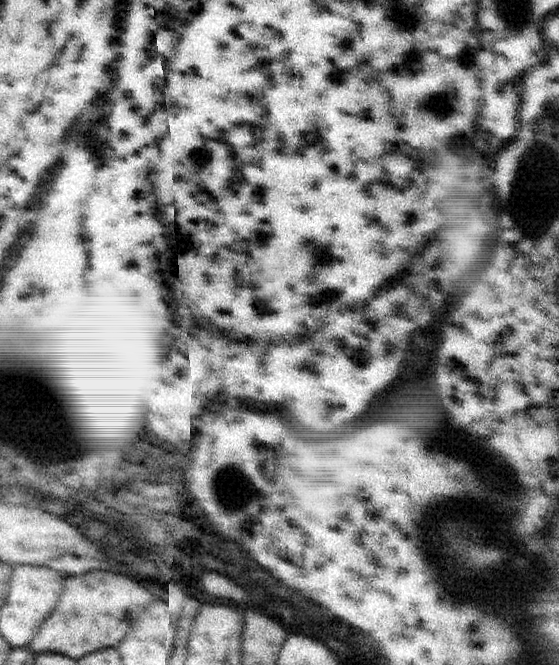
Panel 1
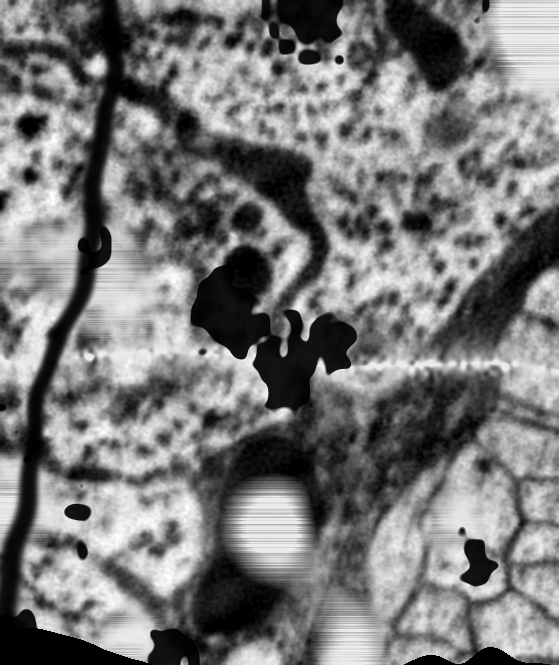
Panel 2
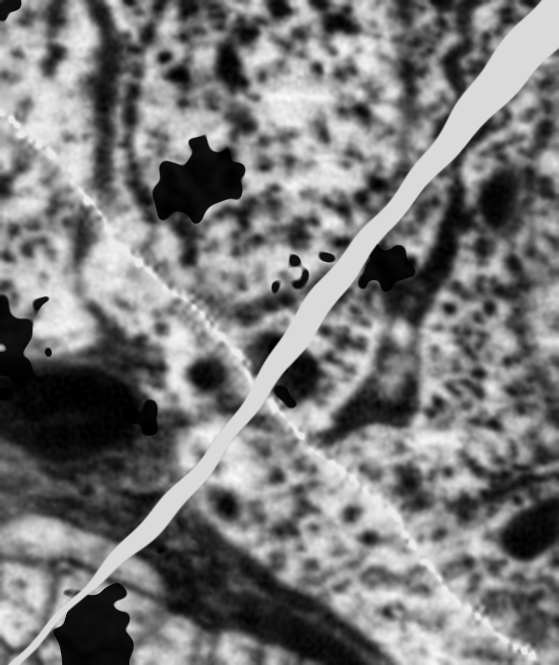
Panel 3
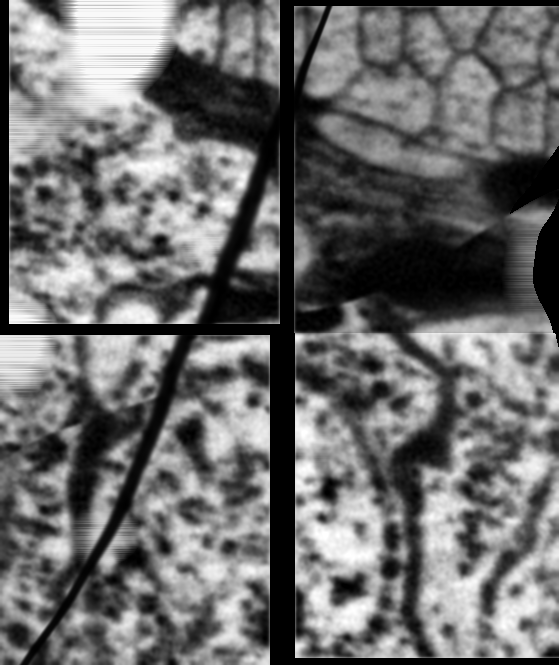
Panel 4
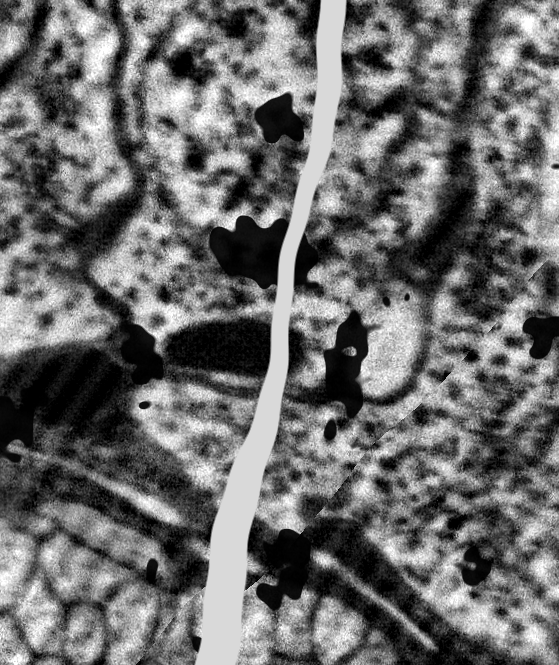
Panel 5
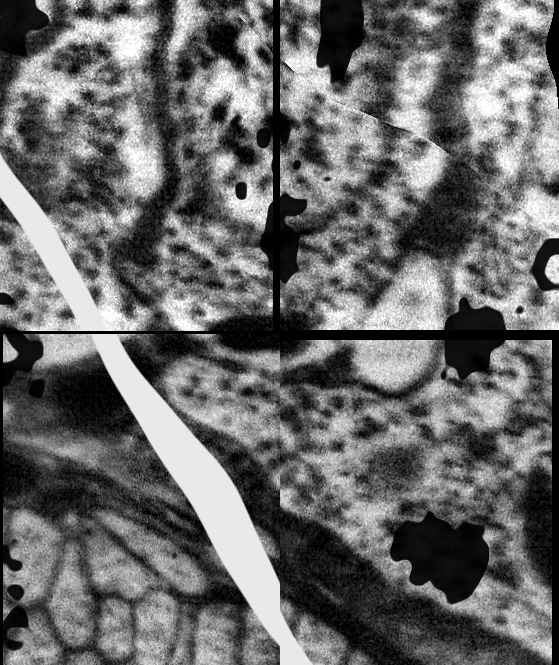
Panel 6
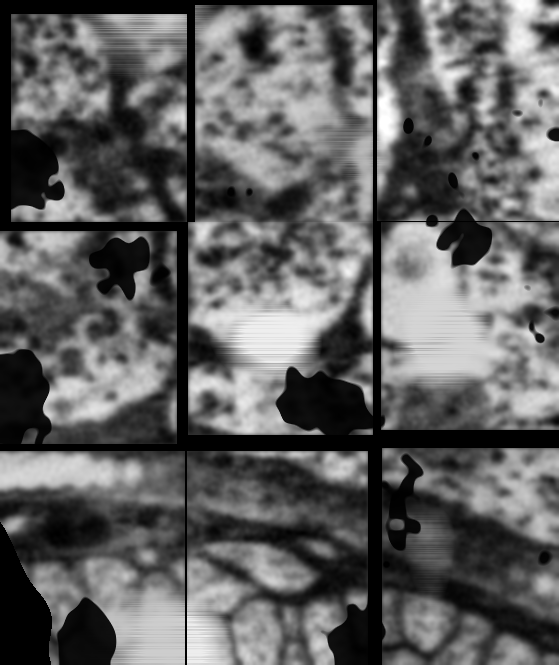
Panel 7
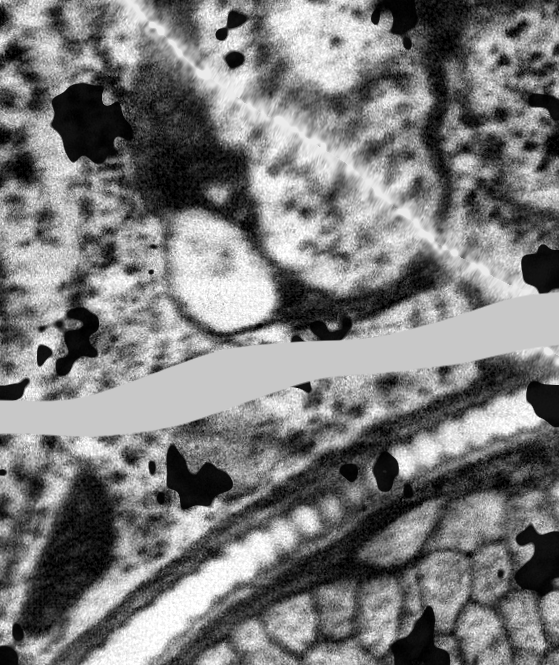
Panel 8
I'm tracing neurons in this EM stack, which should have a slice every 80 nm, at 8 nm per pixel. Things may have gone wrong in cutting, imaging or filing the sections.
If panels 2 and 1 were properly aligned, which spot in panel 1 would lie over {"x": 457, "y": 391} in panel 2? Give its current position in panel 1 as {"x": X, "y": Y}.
{"x": 201, "y": 556}

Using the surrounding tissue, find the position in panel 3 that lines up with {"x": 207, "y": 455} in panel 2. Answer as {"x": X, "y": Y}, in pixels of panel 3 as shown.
{"x": 104, "y": 344}

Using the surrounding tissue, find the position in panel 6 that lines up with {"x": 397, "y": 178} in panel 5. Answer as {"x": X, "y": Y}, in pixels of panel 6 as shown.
{"x": 414, "y": 160}

